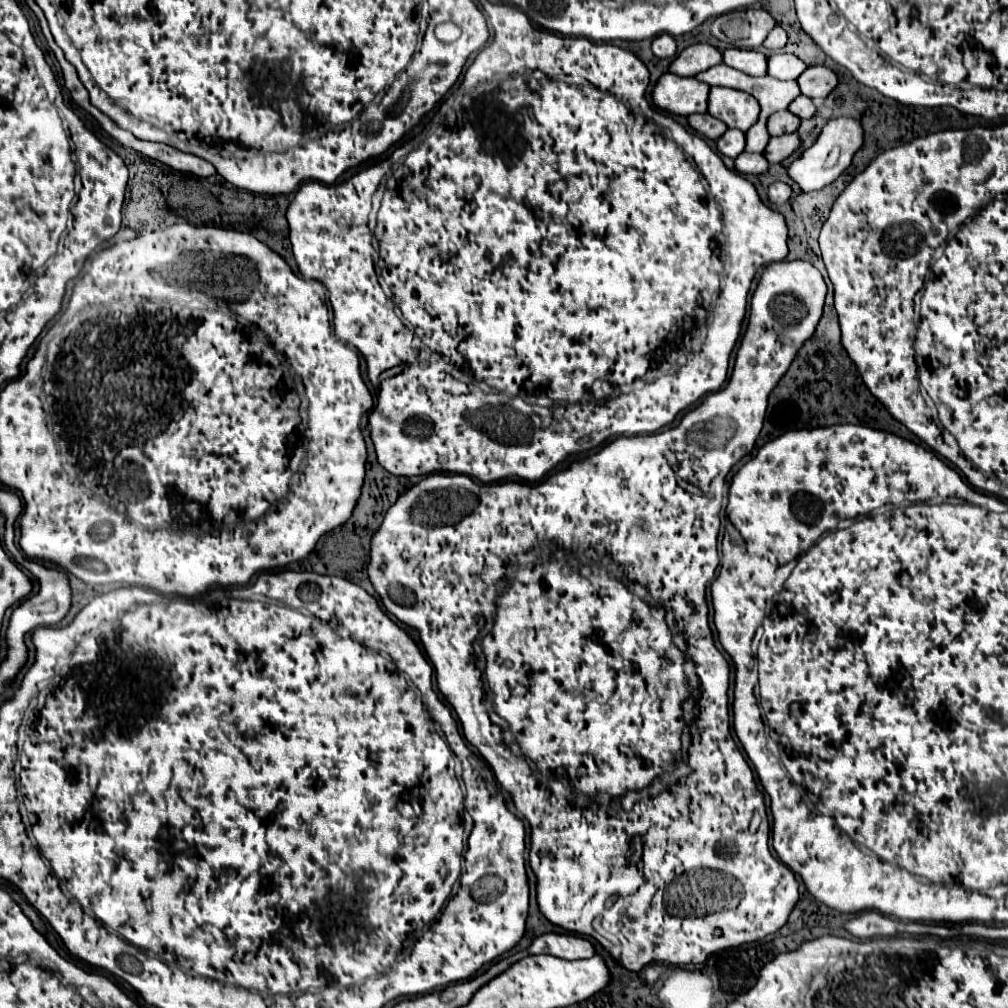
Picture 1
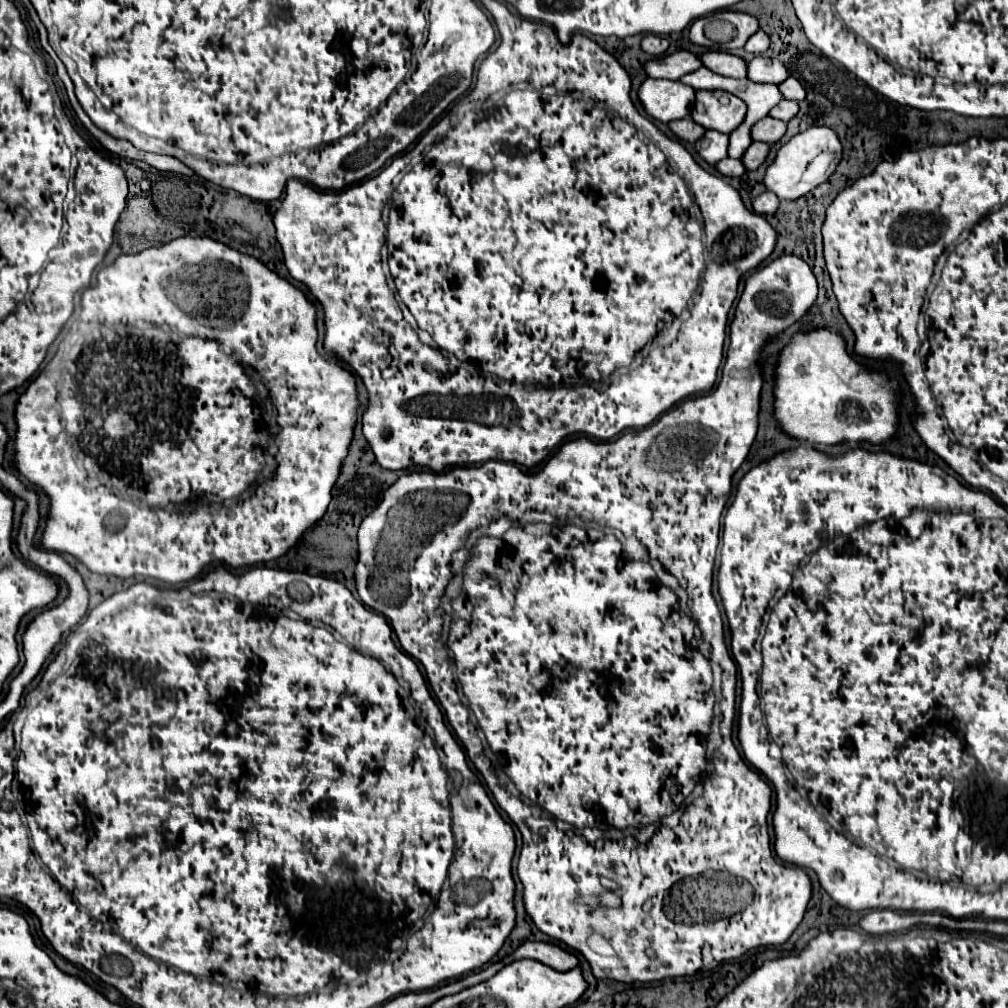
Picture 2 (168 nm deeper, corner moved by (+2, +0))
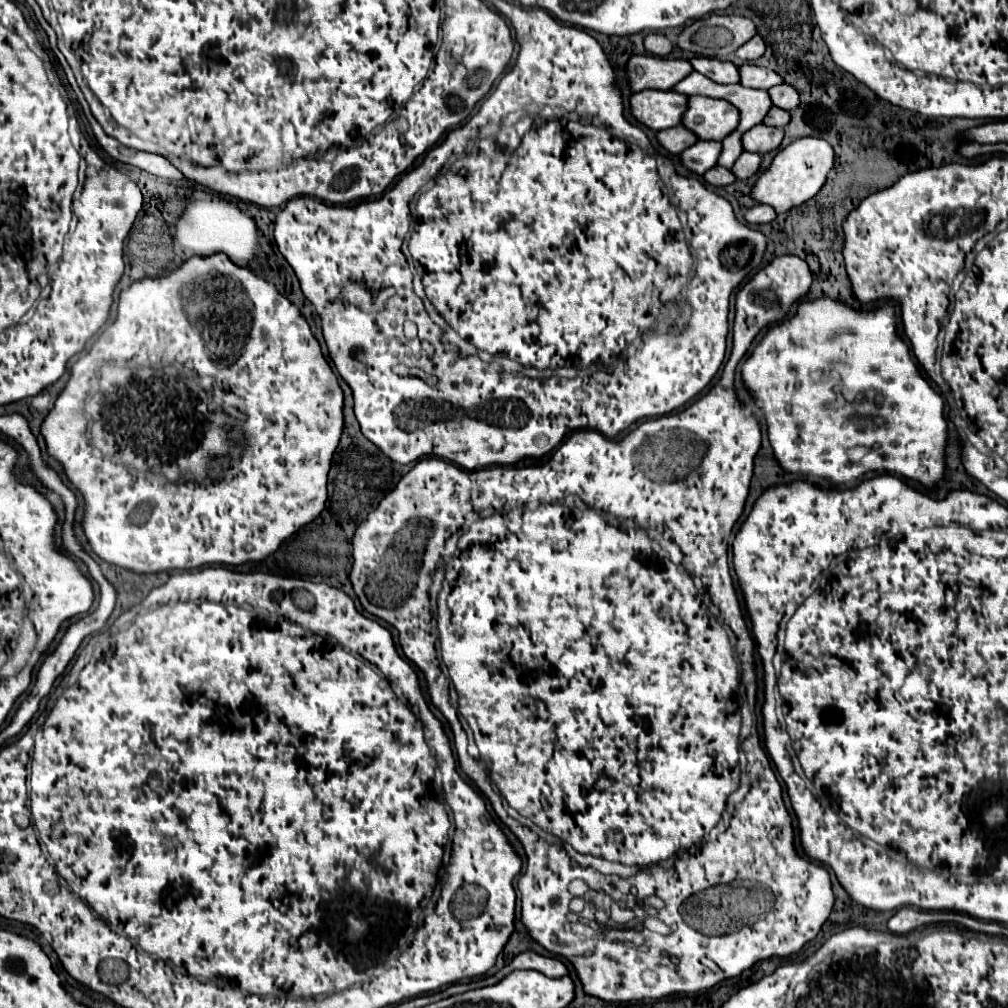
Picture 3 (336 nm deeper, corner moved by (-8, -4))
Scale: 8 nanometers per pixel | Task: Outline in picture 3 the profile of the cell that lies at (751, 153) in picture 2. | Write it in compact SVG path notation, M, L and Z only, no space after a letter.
M744 152L744 154L738 158L738 162L734 164L732 172L736 174L736 178L746 180L746 178L750 178L750 176L754 176L754 174L758 172L760 164L762 164L762 154L756 154L756 152Z

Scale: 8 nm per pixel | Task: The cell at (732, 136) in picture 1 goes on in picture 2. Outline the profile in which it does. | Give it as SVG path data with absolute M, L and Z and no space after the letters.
M710 130L696 142L696 152L708 164L716 164L728 156L728 136L722 132Z

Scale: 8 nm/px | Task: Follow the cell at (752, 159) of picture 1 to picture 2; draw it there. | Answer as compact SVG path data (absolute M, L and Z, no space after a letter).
M724 158L722 162L714 164L714 168L718 170L720 176L726 176L726 178L740 178L746 172L744 164L740 160L734 160L734 158Z

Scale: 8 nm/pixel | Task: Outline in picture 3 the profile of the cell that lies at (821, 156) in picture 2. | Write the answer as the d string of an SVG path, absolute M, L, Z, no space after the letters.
M812 136L800 138L776 154L772 166L754 184L752 198L772 206L778 214L788 212L790 208L804 204L806 200L814 198L820 192L820 188L828 180L830 170L834 168L834 162L836 162L836 154L830 142L826 142L824 138L812 138Z

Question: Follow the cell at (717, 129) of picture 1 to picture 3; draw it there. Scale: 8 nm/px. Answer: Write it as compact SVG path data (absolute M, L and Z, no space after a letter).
M676 126L676 128L668 128L668 130L660 130L658 132L658 140L660 144L670 152L670 154L680 154L686 148L690 148L692 144L698 142L698 136L692 134L692 130L688 130L686 126Z

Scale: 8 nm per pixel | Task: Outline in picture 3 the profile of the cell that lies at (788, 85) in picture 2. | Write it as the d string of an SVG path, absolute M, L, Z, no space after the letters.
M780 84L780 86L774 86L770 92L770 98L772 98L772 104L778 106L778 108L784 108L784 110L794 110L800 106L800 92L790 86L790 84Z

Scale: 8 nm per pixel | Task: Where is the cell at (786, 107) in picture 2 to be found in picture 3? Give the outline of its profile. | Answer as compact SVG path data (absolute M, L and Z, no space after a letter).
M772 106L772 110L764 118L764 124L778 126L778 128L784 128L788 122L790 122L790 112L788 110L782 110L778 106Z

